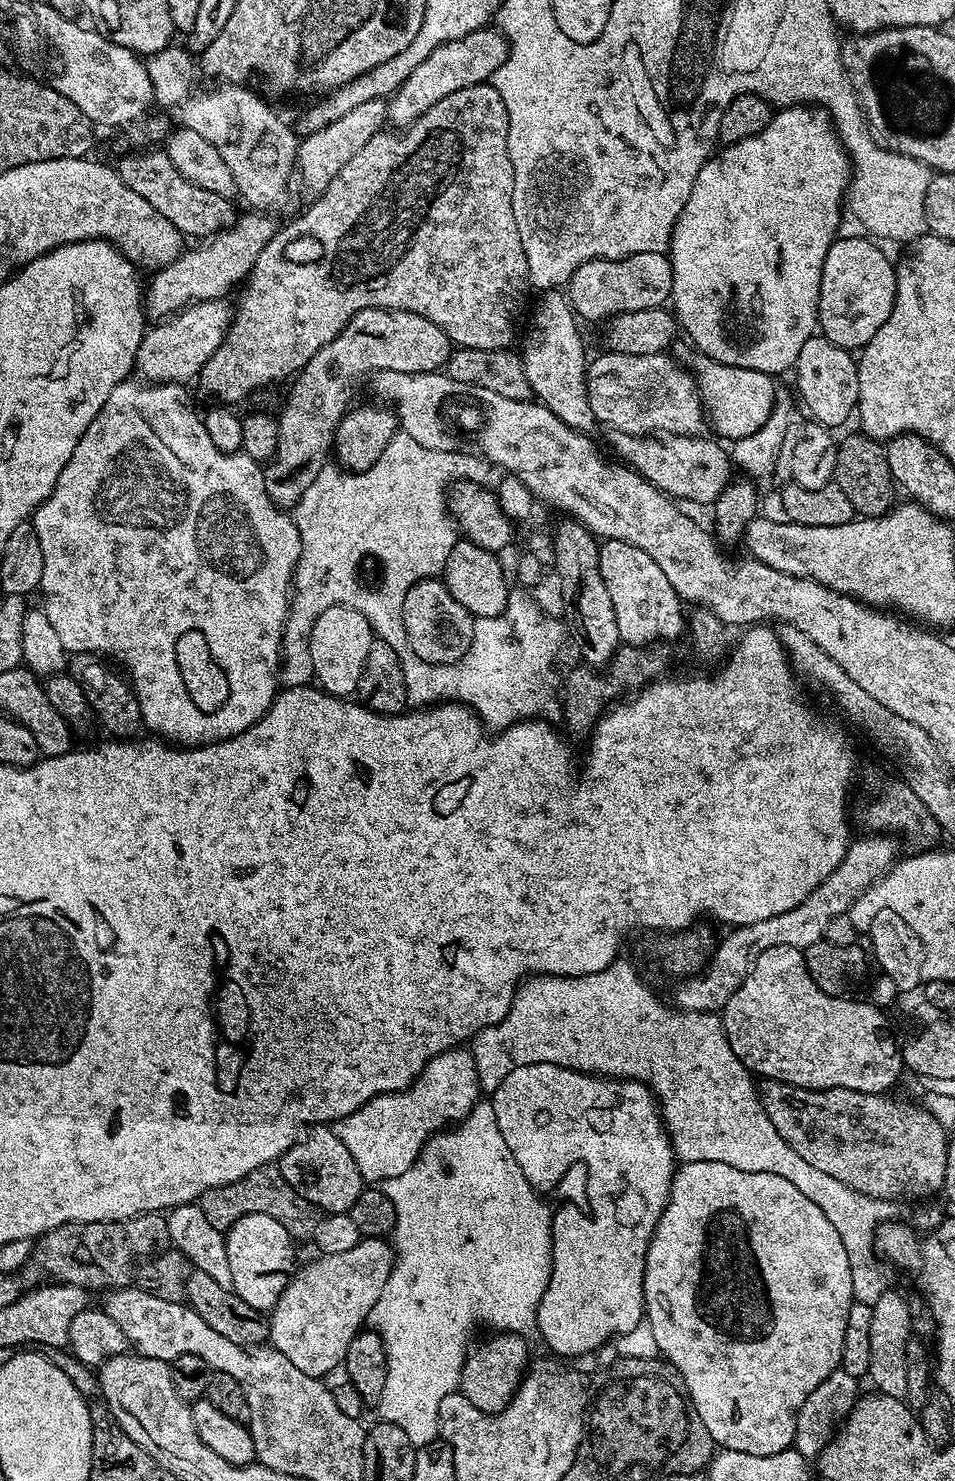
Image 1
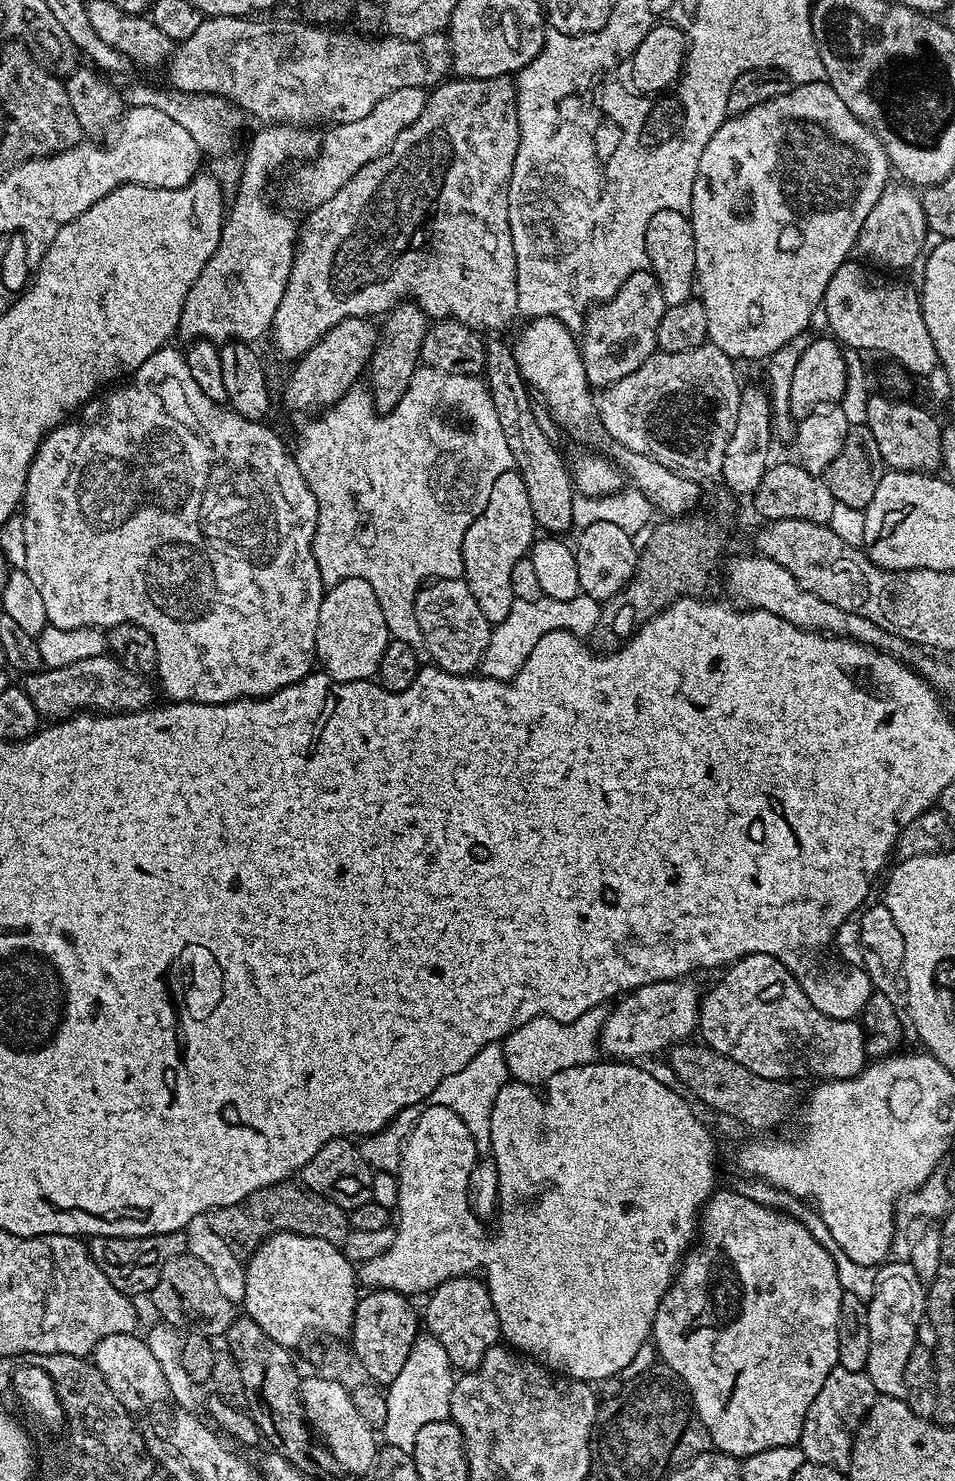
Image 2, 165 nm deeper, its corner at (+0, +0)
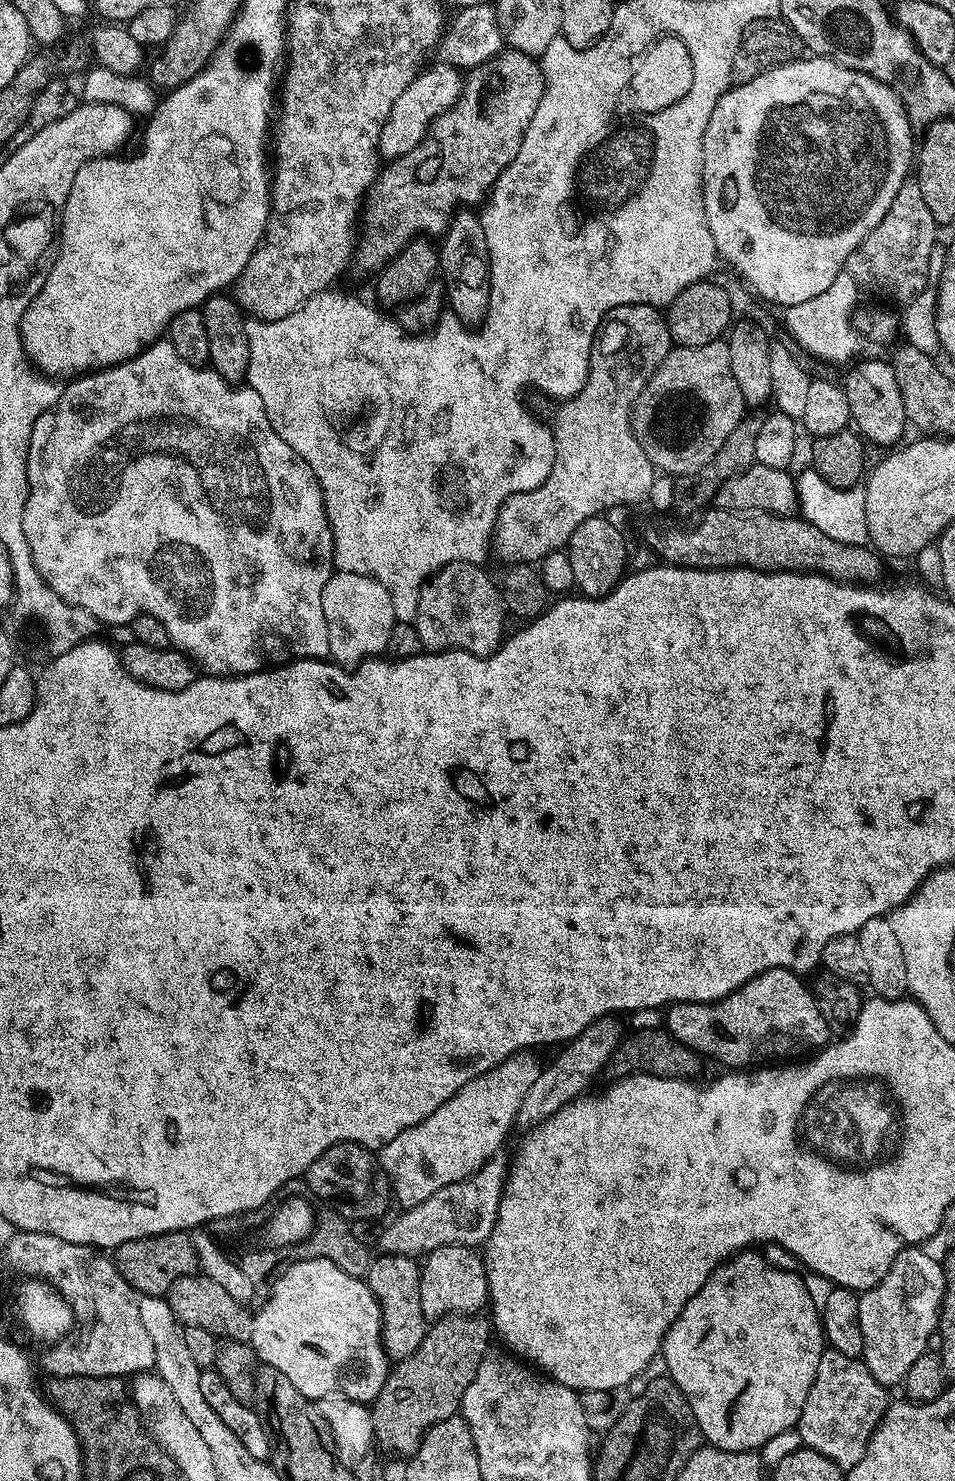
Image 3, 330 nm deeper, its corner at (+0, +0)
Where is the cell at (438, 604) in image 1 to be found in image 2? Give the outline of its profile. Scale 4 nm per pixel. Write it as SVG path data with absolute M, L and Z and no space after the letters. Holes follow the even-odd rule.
M464 579L437 580L425 583L416 593L414 614L418 618L418 636L424 639L424 648L433 665L442 670L464 668L469 674L480 667L480 659L486 654L493 624L478 610L474 594Z

